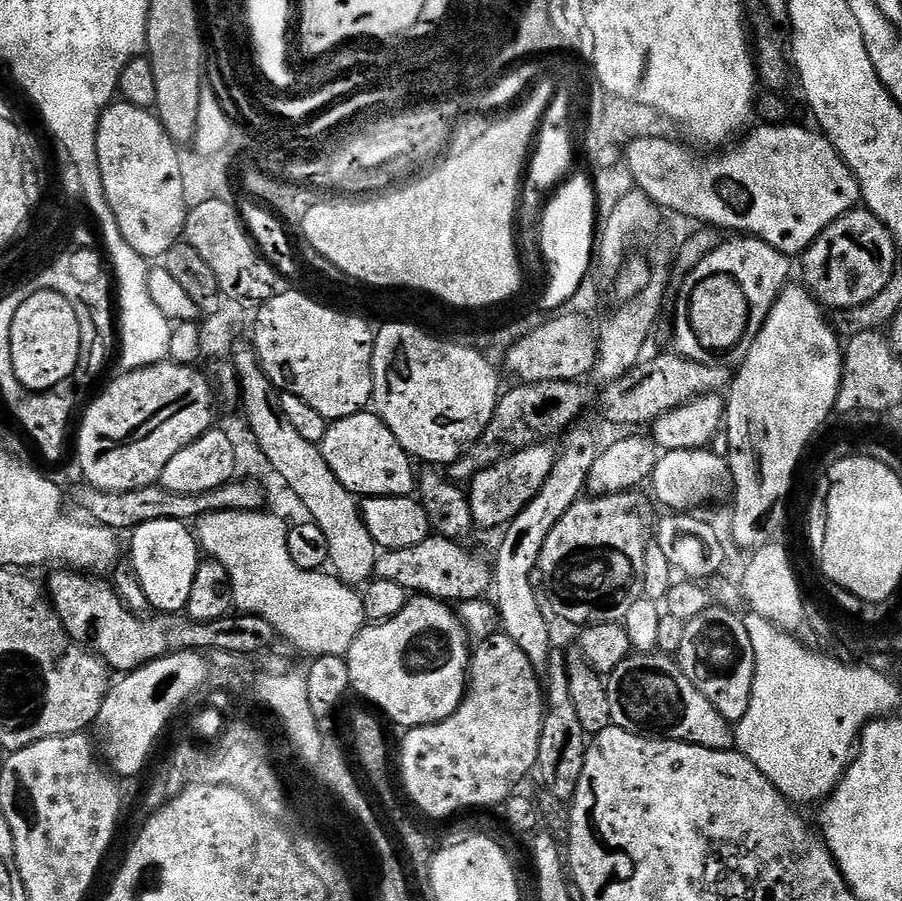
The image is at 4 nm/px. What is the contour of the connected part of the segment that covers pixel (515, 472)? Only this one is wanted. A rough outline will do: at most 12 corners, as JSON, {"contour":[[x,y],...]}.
{"contour":[[547,443],[482,470],[466,495],[499,529],[539,494],[557,457]]}

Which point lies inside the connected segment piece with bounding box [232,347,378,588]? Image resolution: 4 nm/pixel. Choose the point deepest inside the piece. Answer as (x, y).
(351, 552)

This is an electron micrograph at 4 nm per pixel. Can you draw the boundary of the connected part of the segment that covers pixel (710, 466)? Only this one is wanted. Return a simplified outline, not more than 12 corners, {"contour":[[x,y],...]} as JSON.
{"contour":[[708,448],[659,457],[650,477],[665,509],[692,514],[733,495],[732,468]]}

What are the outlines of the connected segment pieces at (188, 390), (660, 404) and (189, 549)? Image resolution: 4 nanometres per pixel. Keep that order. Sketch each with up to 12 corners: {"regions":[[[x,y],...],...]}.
{"regions":[[[163,362],[85,410],[85,485],[129,492],[213,427],[214,388]],[[675,354],[638,363],[599,393],[610,423],[651,425],[733,373]],[[183,520],[131,529],[132,568],[160,614],[188,607],[202,563]]]}

